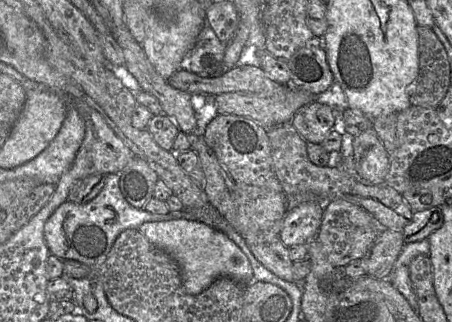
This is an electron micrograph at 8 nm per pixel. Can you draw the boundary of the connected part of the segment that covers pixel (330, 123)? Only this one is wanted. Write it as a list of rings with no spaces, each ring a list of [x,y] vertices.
[[[314,101],[300,108],[290,121],[306,142],[320,144],[331,130],[339,127],[338,113]]]

